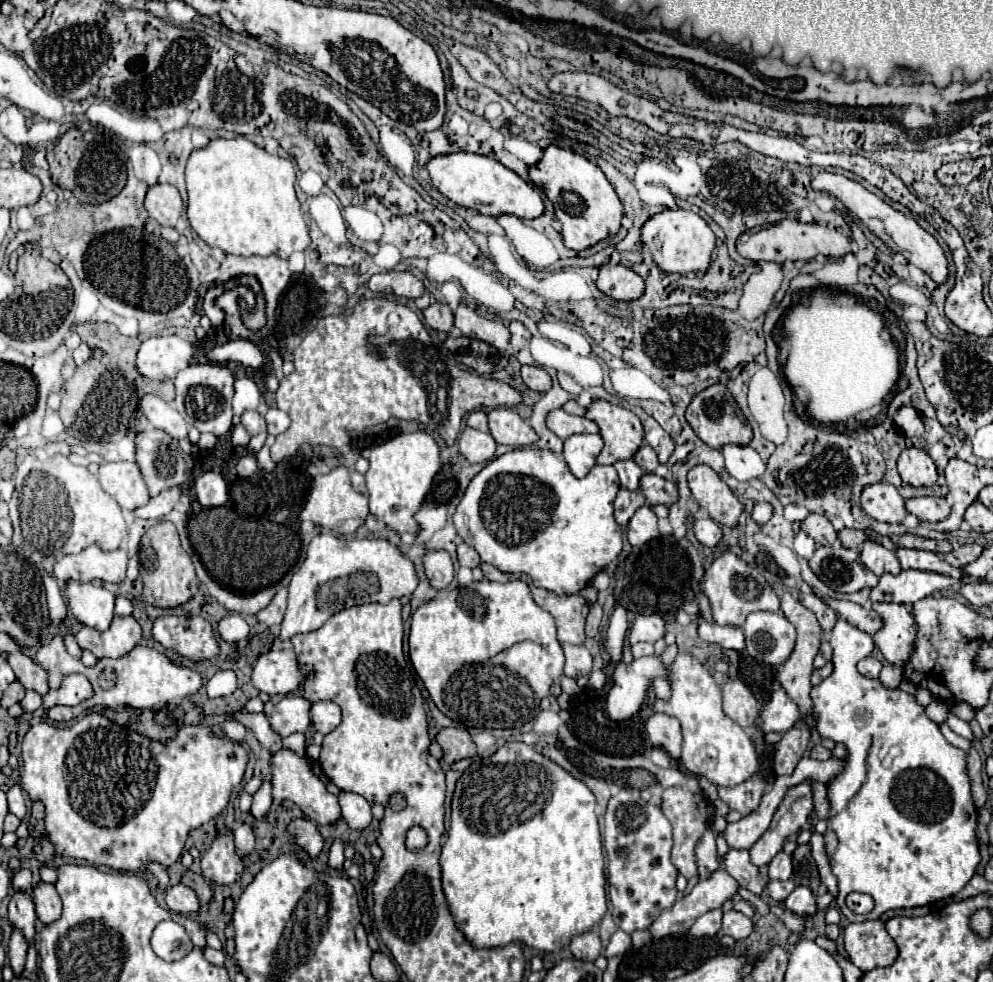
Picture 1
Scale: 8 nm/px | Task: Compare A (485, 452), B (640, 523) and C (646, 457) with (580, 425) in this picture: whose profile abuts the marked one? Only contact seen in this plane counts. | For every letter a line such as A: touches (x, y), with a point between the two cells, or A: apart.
A: apart
B: apart
C: apart

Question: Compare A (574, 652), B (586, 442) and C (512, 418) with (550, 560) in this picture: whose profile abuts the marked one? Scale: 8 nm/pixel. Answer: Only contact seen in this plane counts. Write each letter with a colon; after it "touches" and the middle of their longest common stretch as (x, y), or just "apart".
A: apart
B: touches (572, 472)
C: touches (524, 446)

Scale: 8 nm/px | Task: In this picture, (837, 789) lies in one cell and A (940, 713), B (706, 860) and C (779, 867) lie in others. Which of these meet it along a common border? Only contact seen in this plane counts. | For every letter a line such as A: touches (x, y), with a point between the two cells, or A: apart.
A: touches (930, 718)
B: apart
C: apart

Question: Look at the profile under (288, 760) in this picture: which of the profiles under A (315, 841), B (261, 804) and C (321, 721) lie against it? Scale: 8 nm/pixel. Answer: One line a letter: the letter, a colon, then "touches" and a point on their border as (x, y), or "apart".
A: touches (311, 821)
B: touches (272, 796)
C: apart

